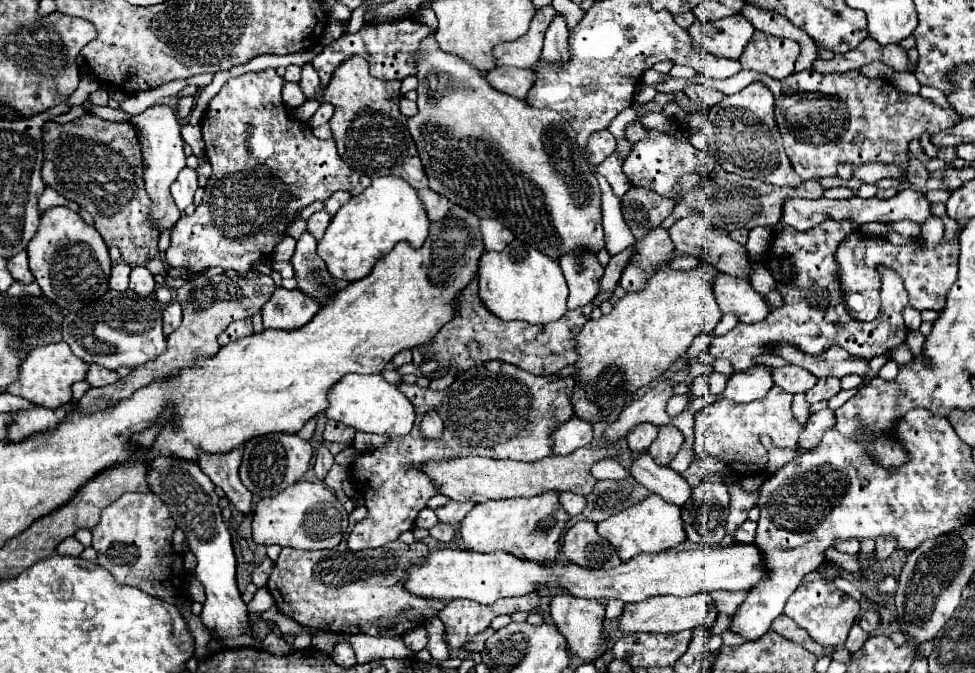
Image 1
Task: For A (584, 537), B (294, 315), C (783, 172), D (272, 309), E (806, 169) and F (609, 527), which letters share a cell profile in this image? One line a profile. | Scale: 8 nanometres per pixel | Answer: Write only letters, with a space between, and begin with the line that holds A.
A
B D
C
E
F

